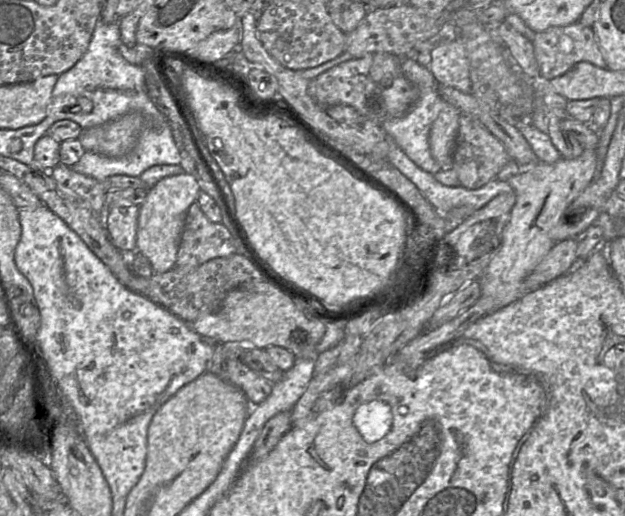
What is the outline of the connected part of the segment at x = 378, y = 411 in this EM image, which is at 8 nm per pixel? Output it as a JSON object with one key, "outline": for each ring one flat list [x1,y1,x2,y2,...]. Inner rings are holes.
{"outline":[[372,401,357,410,356,426,361,435,372,433,373,440,382,438,389,429,389,406,382,401]]}

